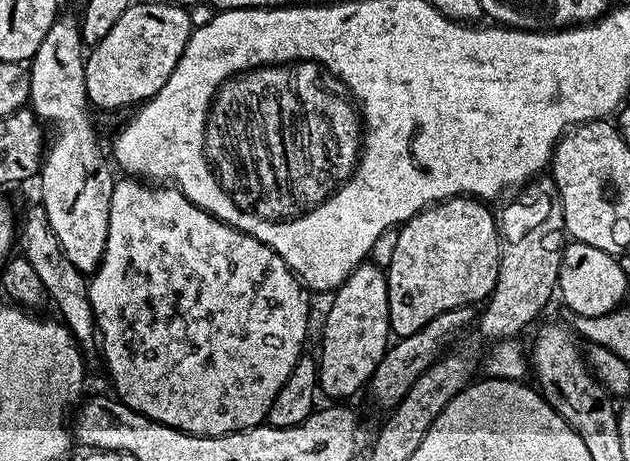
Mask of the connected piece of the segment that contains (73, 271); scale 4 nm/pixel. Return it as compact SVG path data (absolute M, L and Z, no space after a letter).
M35 207L30 209L19 221L19 251L26 258L26 262L30 262L30 266L34 266L38 279L42 281L47 299L50 304L52 300L53 306L60 311L58 313L59 319L72 331L72 337L76 343L81 346L95 345L98 333L96 319L88 297L88 280L85 273L79 272L74 266L74 262L70 262L70 258L66 258L66 254L62 254L62 242L58 242L54 230L50 230L50 222L46 218L43 207Z

